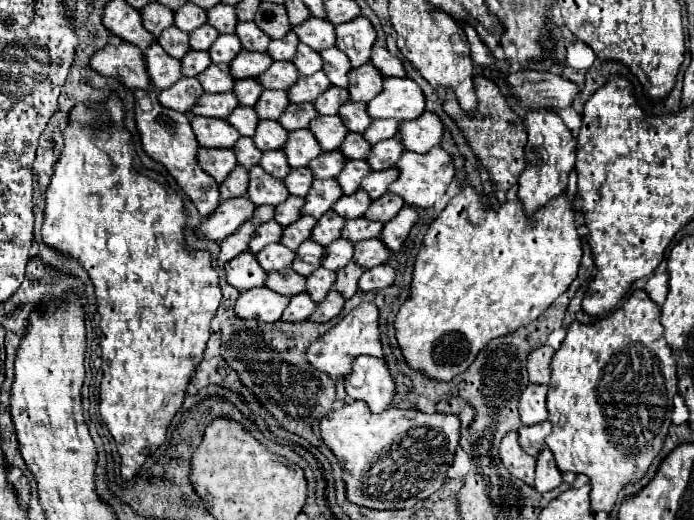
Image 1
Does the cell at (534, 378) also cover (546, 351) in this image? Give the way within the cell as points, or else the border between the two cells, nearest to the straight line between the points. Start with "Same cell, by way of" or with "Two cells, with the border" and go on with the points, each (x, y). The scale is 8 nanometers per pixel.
Same cell, by way of (533, 371), (546, 358)

